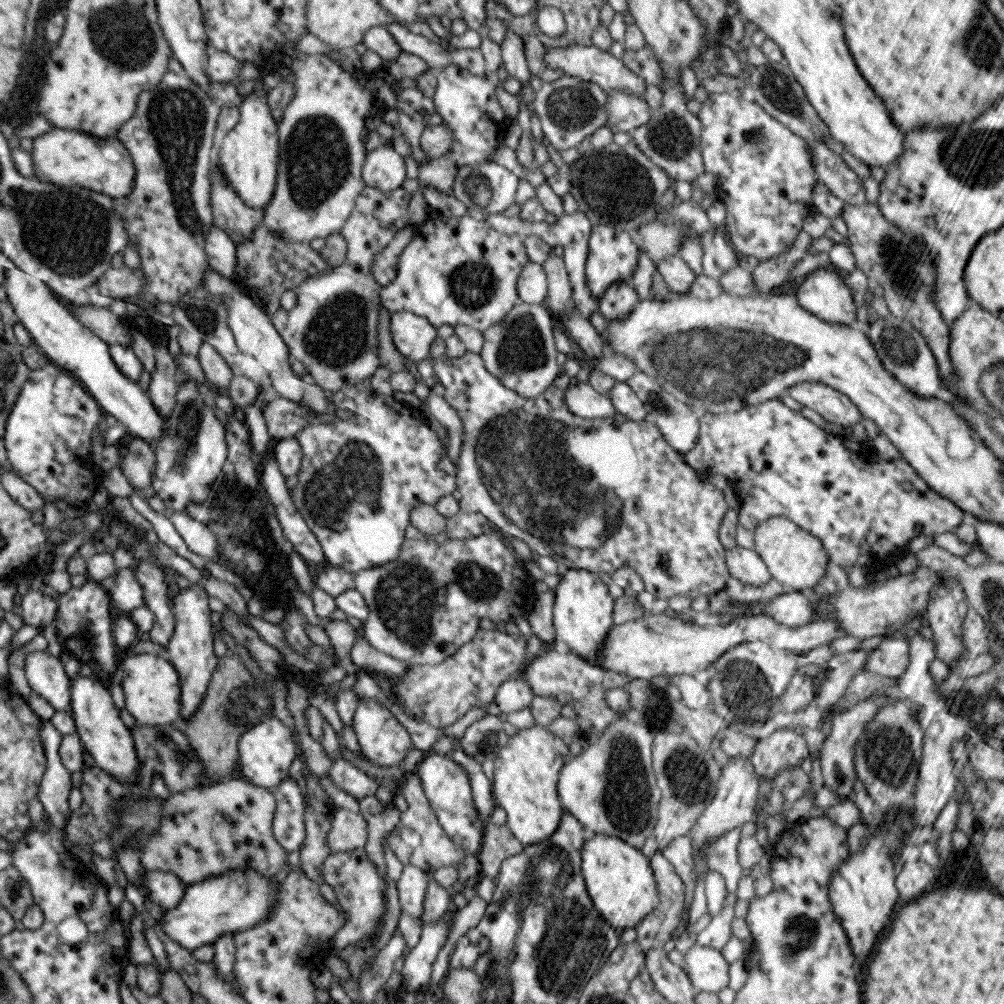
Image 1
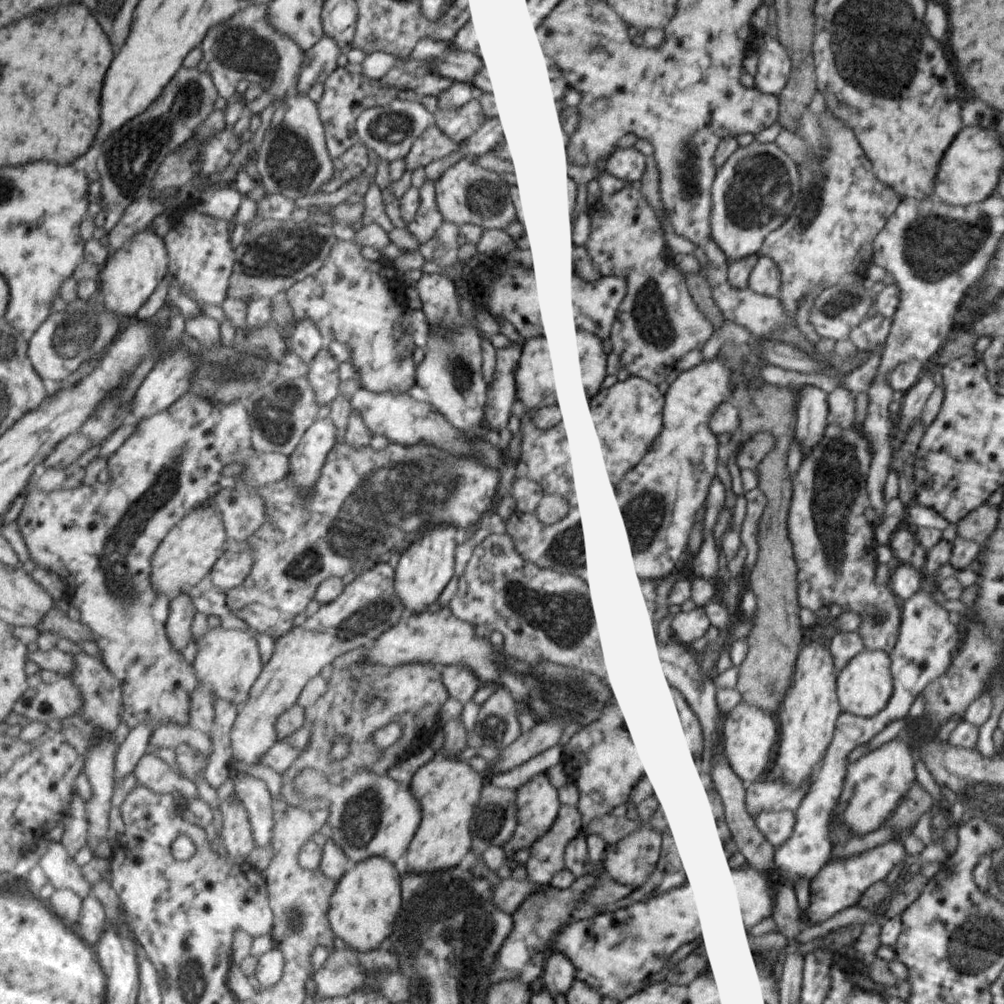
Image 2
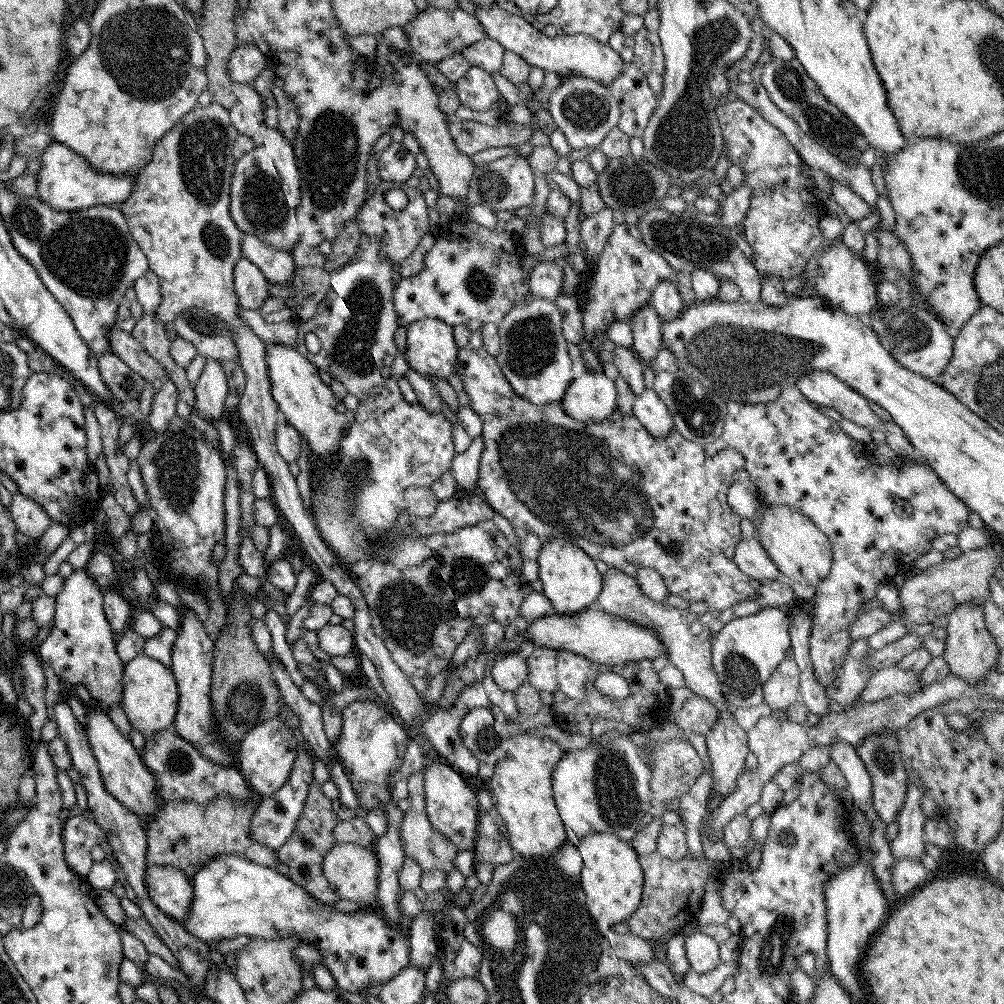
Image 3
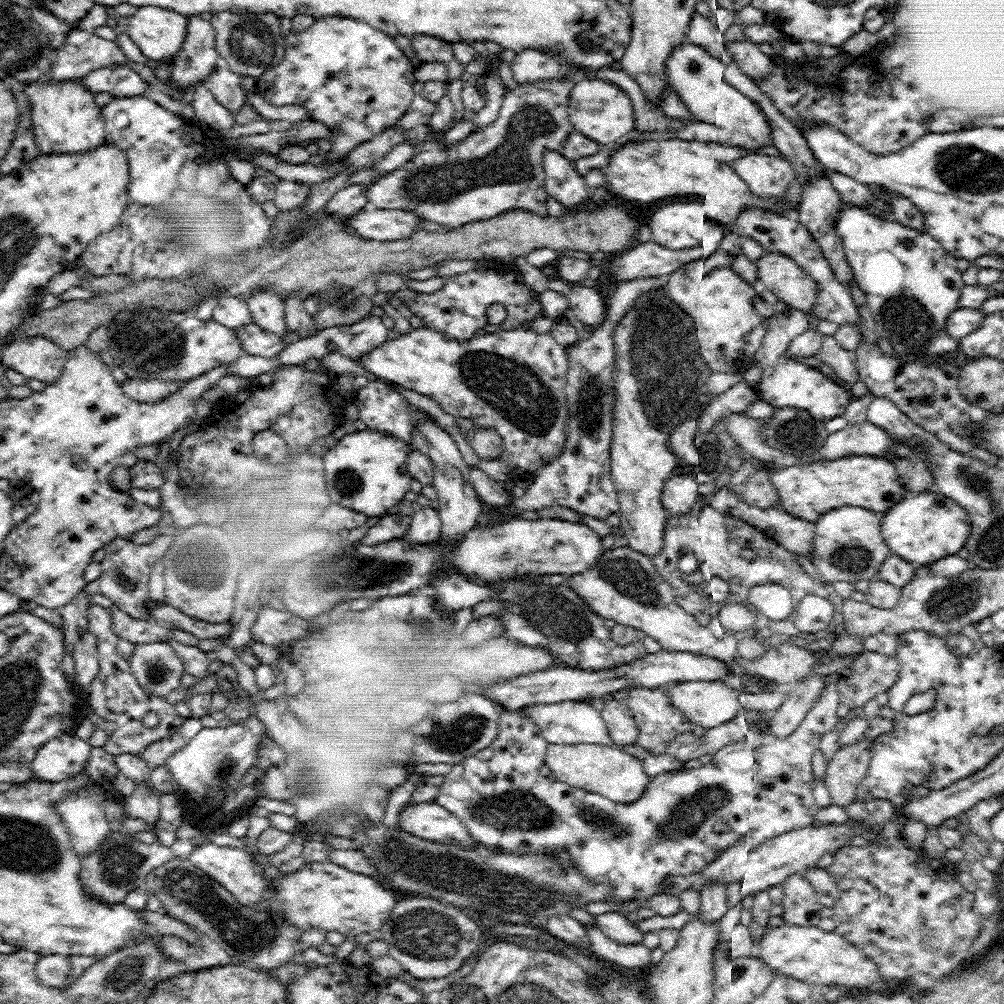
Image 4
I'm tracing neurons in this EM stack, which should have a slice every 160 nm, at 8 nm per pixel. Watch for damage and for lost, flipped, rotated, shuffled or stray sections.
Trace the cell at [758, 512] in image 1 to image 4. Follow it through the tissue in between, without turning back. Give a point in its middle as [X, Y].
[686, 818]

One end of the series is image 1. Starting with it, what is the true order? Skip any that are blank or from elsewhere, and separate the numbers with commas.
1, 3, 2, 4

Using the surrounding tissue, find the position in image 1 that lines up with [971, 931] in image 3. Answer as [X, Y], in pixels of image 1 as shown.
[988, 947]

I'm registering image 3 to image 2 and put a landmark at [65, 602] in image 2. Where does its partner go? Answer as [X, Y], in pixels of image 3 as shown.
[911, 587]

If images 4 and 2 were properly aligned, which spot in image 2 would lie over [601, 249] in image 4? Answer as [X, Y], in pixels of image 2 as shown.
[735, 654]

